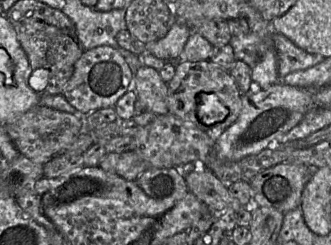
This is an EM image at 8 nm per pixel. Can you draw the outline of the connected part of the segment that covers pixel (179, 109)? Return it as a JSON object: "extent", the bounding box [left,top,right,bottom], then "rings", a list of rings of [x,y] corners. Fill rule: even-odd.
{"extent":[167,60,242,138],"rings":[[[210,60],[203,61],[176,61],[176,72],[167,84],[167,105],[169,113],[186,123],[197,126],[203,131],[207,131],[212,138],[218,137],[226,128],[238,118],[242,107],[242,95],[234,78],[228,70],[212,63]],[[201,93],[215,93],[220,101],[228,108],[229,114],[226,119],[217,125],[206,127],[199,125],[197,117],[197,97]]]}

